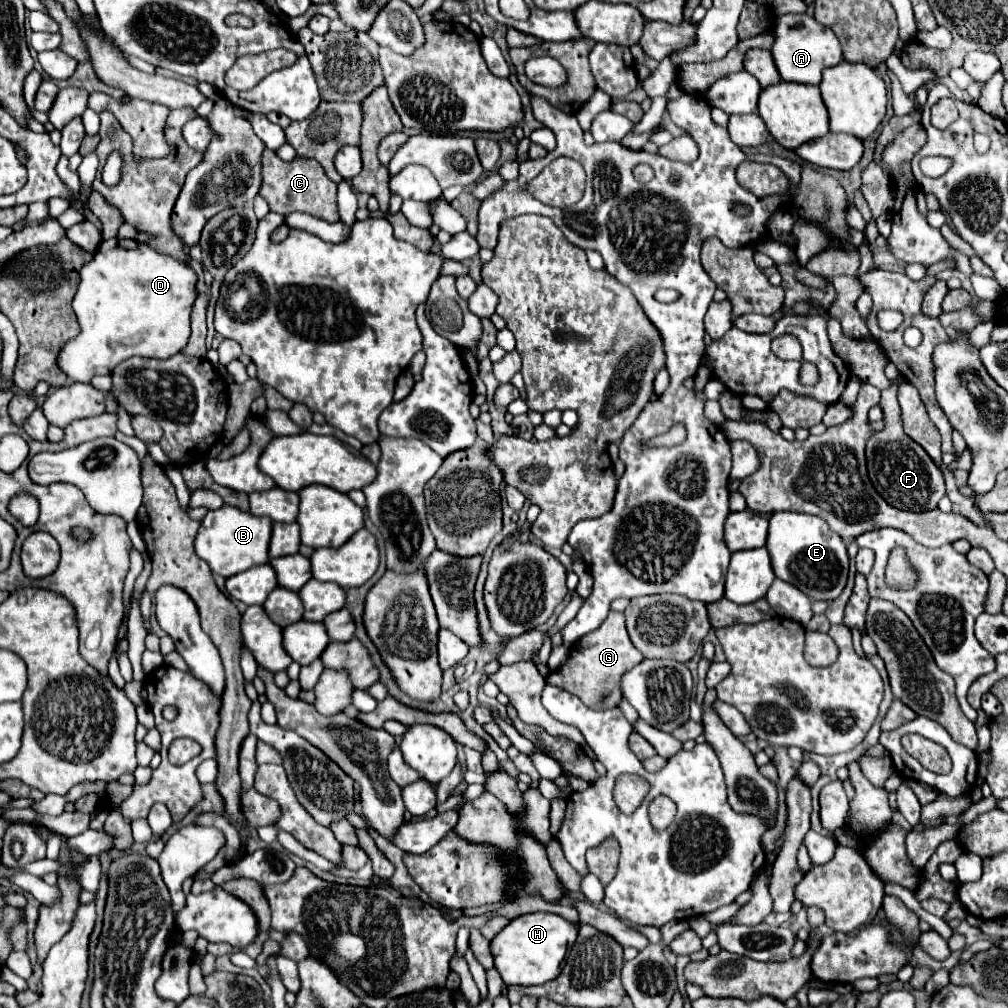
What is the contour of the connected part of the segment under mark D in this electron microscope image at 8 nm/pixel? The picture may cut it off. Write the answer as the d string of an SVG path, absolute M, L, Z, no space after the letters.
M118 238L104 240L94 258L80 270L80 286L72 304L80 334L60 350L60 368L76 382L90 382L92 376L110 374L114 366L132 356L172 358L182 352L190 338L190 312L196 300L196 282L198 276L194 268L168 254L150 250L148 244Z

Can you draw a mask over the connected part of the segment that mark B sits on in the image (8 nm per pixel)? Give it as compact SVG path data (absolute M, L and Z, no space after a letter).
M222 506L218 510L210 510L200 526L196 536L196 552L200 558L208 562L208 566L220 576L234 576L246 572L252 566L260 566L268 562L268 542L272 534L272 520L258 518L250 512L242 512L234 506Z

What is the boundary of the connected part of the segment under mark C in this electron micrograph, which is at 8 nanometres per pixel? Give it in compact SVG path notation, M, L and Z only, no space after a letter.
M272 150L262 154L262 184L258 192L270 206L272 212L288 216L292 212L306 212L326 222L338 222L338 204L336 204L336 184L324 174L324 168L312 158L296 156L290 162L280 160Z

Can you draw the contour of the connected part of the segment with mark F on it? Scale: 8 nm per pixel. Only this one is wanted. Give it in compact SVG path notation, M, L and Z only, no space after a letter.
M902 376L892 380L890 388L882 390L880 406L884 410L886 428L882 432L876 432L866 444L868 474L874 488L882 494L882 498L890 506L898 510L908 510L908 512L926 512L926 510L934 510L940 498L946 496L946 486L944 486L944 476L940 468L932 462L932 458L928 458L926 450L920 444L912 442L912 438L906 440L906 434L900 422L900 406L896 398L896 386L900 386L900 382L904 382Z

